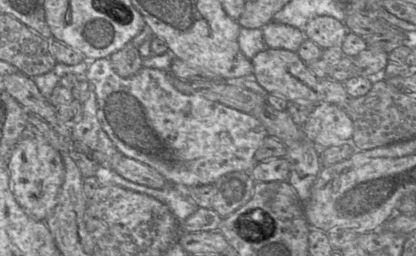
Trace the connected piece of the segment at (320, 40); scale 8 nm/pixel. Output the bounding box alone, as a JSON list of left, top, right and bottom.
[303,16,348,50]

